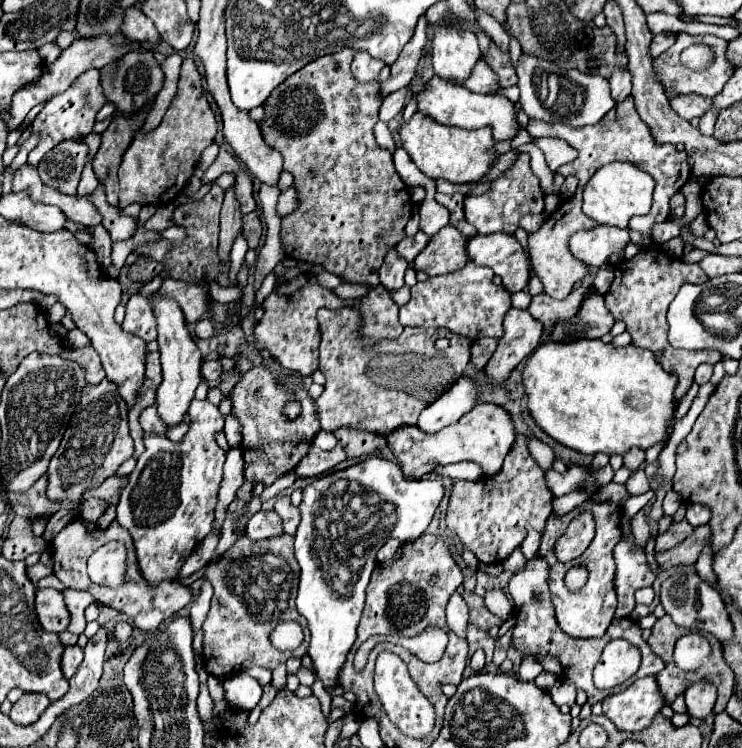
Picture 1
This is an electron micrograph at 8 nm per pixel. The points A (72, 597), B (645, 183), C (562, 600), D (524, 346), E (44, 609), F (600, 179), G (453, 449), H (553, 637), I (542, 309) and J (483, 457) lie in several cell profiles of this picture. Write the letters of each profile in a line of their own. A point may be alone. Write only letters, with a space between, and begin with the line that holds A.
A
B F
C
D
E
G J
H
I

